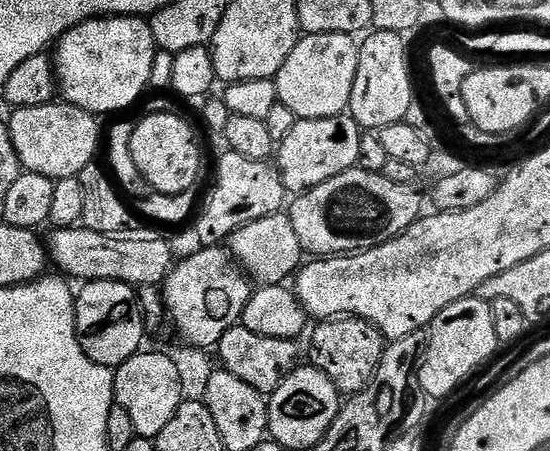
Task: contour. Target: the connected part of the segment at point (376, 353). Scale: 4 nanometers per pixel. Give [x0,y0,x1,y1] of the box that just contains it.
[306,316,386,394]

